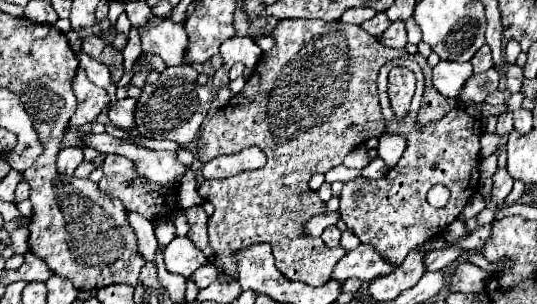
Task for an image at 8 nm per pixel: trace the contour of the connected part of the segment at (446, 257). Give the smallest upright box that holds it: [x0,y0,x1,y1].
[424,248,462,270]

